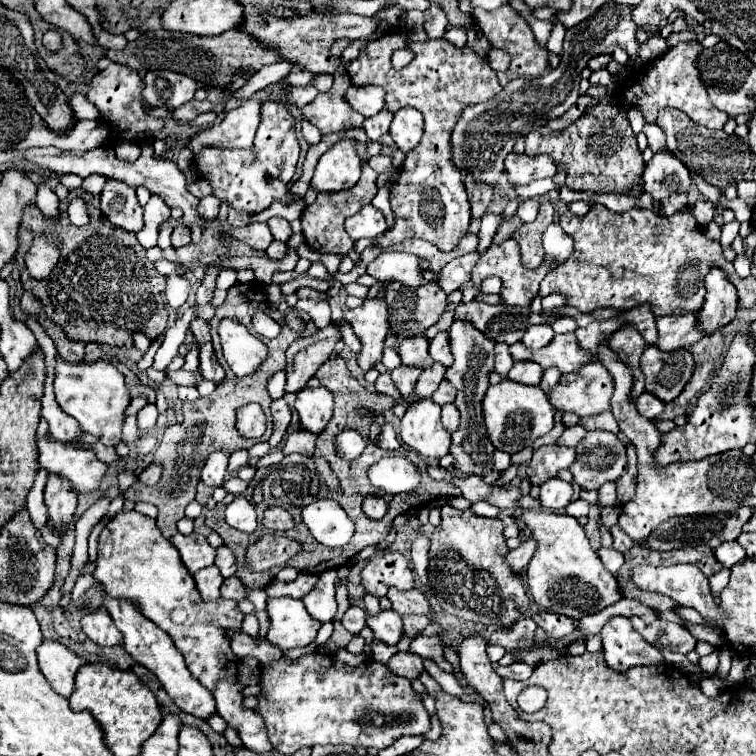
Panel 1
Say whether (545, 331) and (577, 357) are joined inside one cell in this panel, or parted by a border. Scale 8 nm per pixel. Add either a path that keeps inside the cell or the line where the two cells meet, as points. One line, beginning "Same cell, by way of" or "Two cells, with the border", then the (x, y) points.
Two cells, with the border (520, 343), (523, 343), (523, 346), (529, 350), (537, 351), (539, 348), (544, 348), (547, 344), (550, 344), (556, 334)

